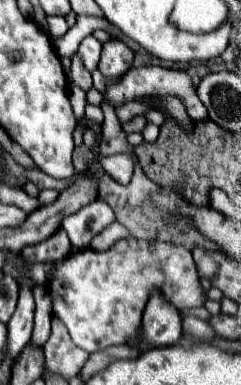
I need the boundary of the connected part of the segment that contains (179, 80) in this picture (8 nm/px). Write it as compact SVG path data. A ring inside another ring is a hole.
M133 67L119 81L113 81L113 83L107 85L107 89L103 93L103 101L107 101L113 107L119 107L123 103L135 101L137 97L143 97L143 95L137 95L137 91L149 91L151 95L179 95L179 97L183 97L187 113L189 113L189 117L193 121L207 119L207 109L203 107L203 103L199 101L197 93L193 91L189 75L183 73L183 71L173 71L173 69L163 69L163 67L139 67L139 69Z

